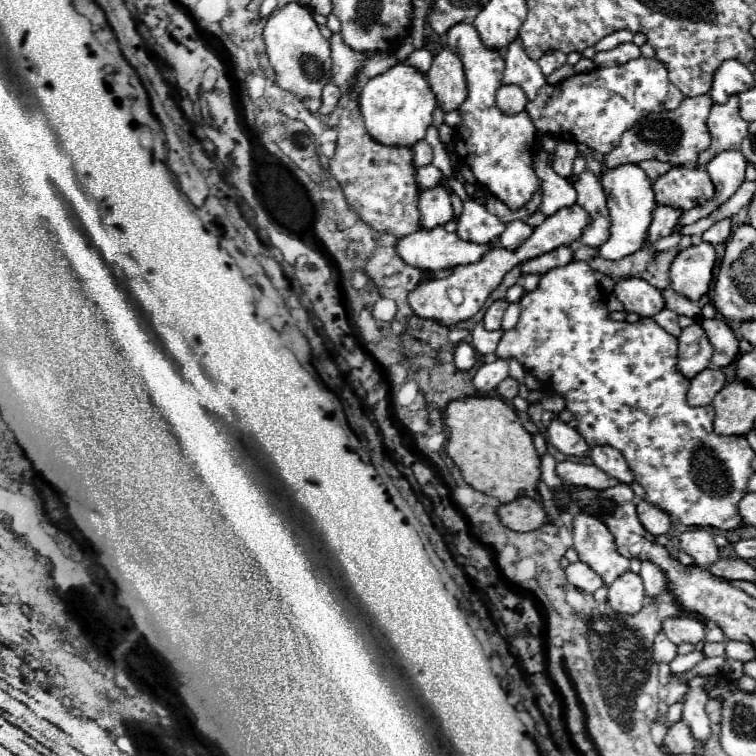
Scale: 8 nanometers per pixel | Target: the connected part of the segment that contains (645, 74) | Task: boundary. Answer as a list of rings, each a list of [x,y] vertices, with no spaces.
[[[639,56],[625,64],[609,68],[593,68],[573,74],[571,78],[547,84],[535,102],[525,106],[539,132],[551,132],[557,138],[587,144],[601,154],[609,154],[621,142],[621,136],[631,130],[641,118],[651,112],[677,108],[685,96],[669,80],[667,68],[657,58]]]

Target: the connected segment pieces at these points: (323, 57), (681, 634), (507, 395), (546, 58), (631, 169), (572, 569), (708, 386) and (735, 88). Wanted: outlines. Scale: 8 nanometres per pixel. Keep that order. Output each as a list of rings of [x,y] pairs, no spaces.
[[[299,2],[277,8],[265,24],[263,38],[269,62],[277,76],[277,84],[299,98],[321,98],[323,88],[331,84],[333,62],[331,62],[329,40],[321,36],[321,30],[313,20],[313,12]]]
[[[673,616],[663,622],[663,632],[669,636],[673,644],[691,642],[697,644],[705,640],[705,624],[691,616]]]
[[[507,378],[507,380],[503,380],[503,382],[497,386],[499,396],[501,396],[503,400],[507,400],[507,402],[511,402],[511,400],[517,396],[517,390],[519,390],[519,384],[517,384],[513,378]]]
[[[547,52],[547,54],[543,54],[543,56],[539,58],[541,72],[543,72],[545,76],[549,76],[549,74],[555,72],[557,68],[561,68],[561,66],[565,64],[565,60],[567,60],[567,56],[565,56],[563,52]]]
[[[619,166],[615,170],[605,170],[603,188],[611,214],[611,238],[599,248],[599,254],[607,260],[619,260],[623,256],[629,256],[631,252],[643,250],[649,240],[649,226],[653,220],[653,210],[657,206],[651,180],[639,166]]]
[[[575,562],[575,564],[569,564],[569,568],[565,570],[567,572],[567,578],[573,586],[581,588],[583,592],[589,592],[593,594],[597,588],[603,586],[603,578],[599,574],[595,574],[585,562]]]
[[[707,368],[703,372],[699,372],[693,380],[691,380],[691,386],[689,386],[689,392],[687,392],[687,402],[691,406],[707,406],[713,402],[715,394],[725,386],[725,374],[721,370],[713,370],[713,368]]]
[[[727,60],[715,72],[713,88],[709,94],[711,94],[713,102],[723,104],[723,102],[727,102],[729,96],[741,94],[753,86],[755,86],[753,74],[747,70],[745,64],[741,64],[737,60]]]

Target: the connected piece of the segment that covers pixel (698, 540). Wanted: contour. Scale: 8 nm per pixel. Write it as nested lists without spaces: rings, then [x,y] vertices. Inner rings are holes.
[[[695,528],[695,530],[683,532],[679,542],[681,542],[681,550],[685,550],[689,556],[693,556],[693,560],[701,568],[707,568],[711,562],[715,562],[719,558],[717,544],[713,542],[713,534],[709,530]]]

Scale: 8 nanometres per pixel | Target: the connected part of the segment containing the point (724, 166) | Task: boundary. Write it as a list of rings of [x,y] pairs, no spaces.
[[[741,152],[717,154],[705,166],[705,170],[709,172],[709,176],[711,176],[711,180],[715,184],[715,196],[711,200],[707,200],[705,204],[687,210],[683,214],[683,218],[679,220],[679,226],[675,230],[679,230],[685,224],[693,224],[693,222],[709,216],[713,210],[717,210],[721,204],[725,204],[737,192],[737,188],[743,184],[745,166],[747,166],[747,158],[743,158]]]

